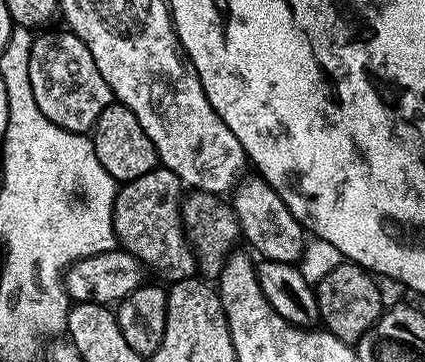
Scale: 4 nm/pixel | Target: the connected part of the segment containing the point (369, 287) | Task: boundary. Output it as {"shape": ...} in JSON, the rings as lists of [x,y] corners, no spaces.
{"shape":[[[339,261],[339,266],[334,266],[319,282],[316,282],[318,296],[318,316],[326,334],[336,336],[342,342],[357,344],[358,341],[376,324],[376,320],[382,315],[384,303],[382,303],[382,290],[377,286],[375,275],[362,269],[355,262]]]}

